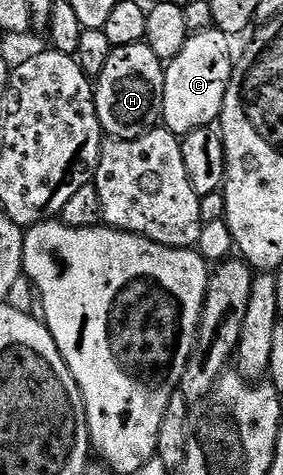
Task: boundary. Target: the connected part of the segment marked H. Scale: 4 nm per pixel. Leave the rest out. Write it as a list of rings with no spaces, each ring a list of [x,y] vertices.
[[[147,44],[121,46],[121,54],[117,54],[121,62],[109,63],[109,86],[99,90],[97,98],[97,118],[101,121],[101,129],[108,137],[122,138],[131,141],[141,138],[150,130],[158,129],[162,121],[164,73],[163,59],[155,56],[155,52]]]

